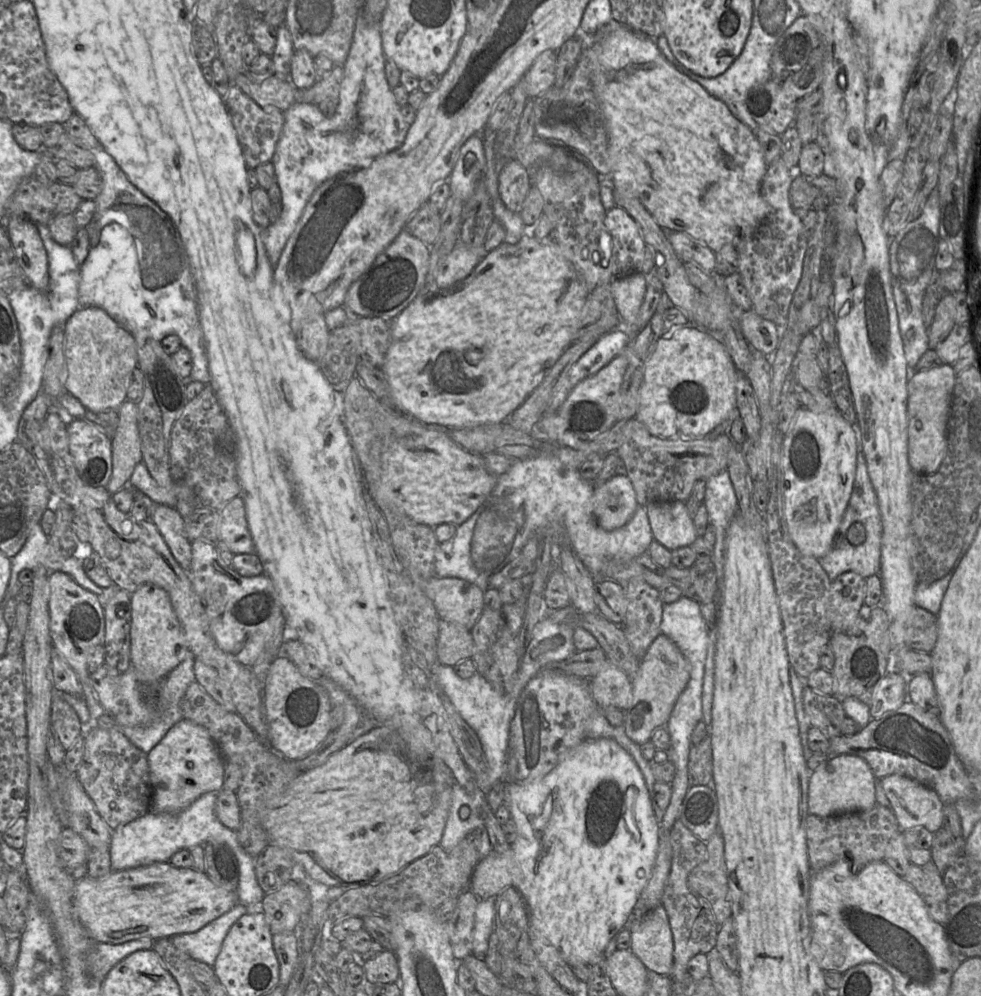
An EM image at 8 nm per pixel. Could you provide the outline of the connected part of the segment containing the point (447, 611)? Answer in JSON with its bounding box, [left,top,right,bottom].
[425,577,484,630]

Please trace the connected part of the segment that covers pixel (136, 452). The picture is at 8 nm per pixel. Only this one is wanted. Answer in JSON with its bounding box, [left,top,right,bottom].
[105,400,143,495]

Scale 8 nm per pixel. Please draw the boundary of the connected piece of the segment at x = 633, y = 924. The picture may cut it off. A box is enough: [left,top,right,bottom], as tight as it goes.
[628,905,673,976]

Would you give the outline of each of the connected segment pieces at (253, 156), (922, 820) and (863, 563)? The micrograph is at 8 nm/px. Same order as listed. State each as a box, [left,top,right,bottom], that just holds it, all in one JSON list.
[[224,84,284,169],[879,774,945,833],[818,452,882,581]]

